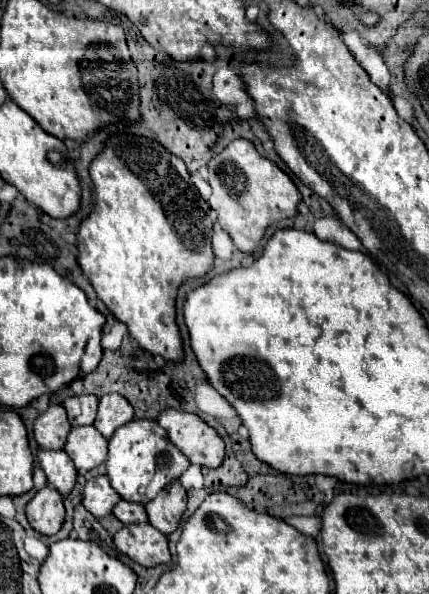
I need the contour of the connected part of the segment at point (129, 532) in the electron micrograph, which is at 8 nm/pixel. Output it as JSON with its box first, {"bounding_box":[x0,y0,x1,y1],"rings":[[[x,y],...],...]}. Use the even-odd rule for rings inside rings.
{"bounding_box":[114,524,172,568],"rings":[[[128,524],[114,536],[116,548],[144,568],[168,564],[172,560],[168,538],[150,524]]]}

